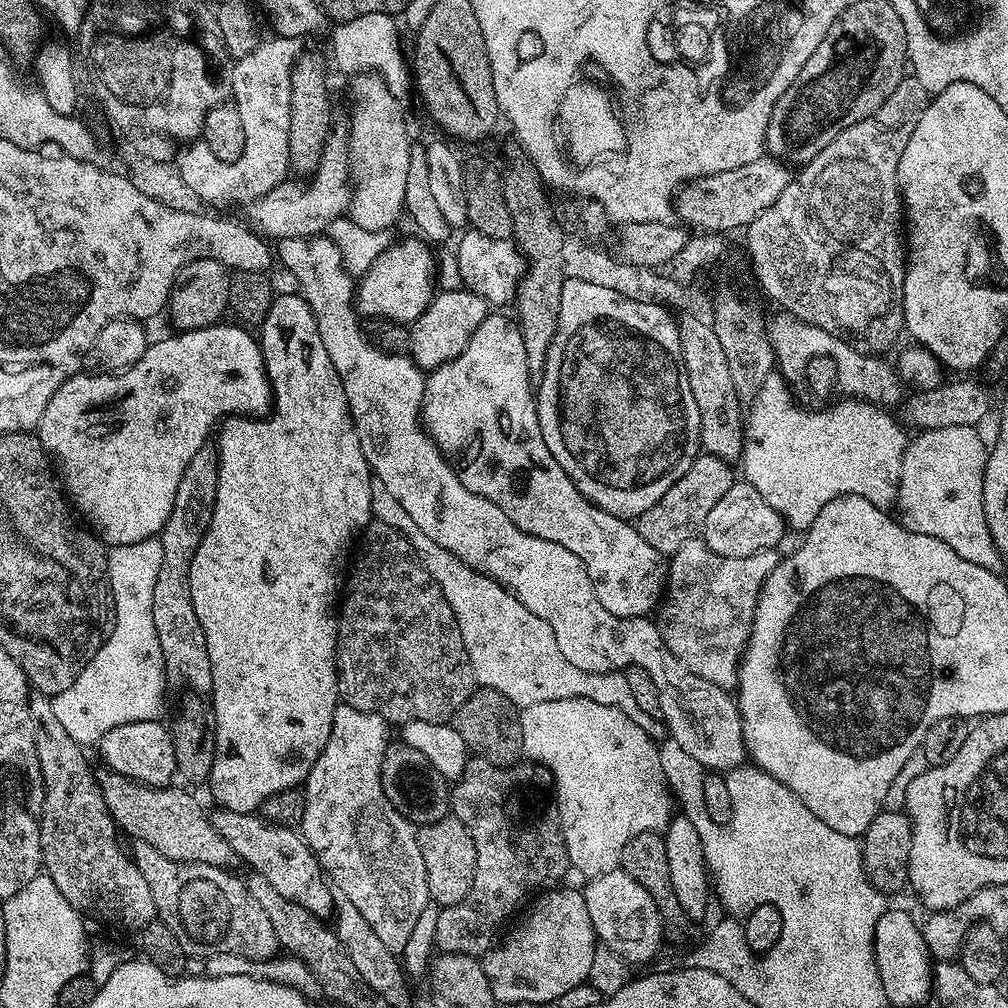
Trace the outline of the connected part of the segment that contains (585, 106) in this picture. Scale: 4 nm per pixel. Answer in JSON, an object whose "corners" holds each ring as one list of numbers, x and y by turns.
{"corners":[[580,80,573,82,567,88,566,94,563,95,563,100,557,112,557,119,563,133,564,130,566,132,564,140,569,157,579,167,595,163,597,160,607,158,611,155,620,155,627,148,628,130,620,114,617,112,613,99,611,102,607,92,594,84,580,82]]}

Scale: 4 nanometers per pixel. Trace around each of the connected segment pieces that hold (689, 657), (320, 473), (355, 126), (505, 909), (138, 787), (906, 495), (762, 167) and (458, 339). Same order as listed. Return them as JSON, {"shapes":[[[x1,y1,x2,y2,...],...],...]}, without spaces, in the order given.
{"shapes":[[[700,538,686,542,686,546,678,546,678,550,671,553,670,559,667,561,668,575,666,577,666,587,664,589,664,595,658,605,658,611,654,616,654,623,656,627,659,628,668,649,671,650,691,672,698,674,698,678,706,678,706,682,714,682,714,686,725,690,732,690,737,687,740,678,740,658,748,646,749,638,752,637,752,624,756,621,756,607,758,606,760,591,766,582,766,578,775,570,777,564,779,564,782,559,781,553,778,553,779,551,777,551,776,548,767,548,766,550,758,550,758,554,750,554,746,558,722,558,722,554,714,554,714,550,710,550,704,545,703,539]],[[299,294,277,295,273,299,263,324,259,325,258,339,268,383,272,385,272,407,266,418,233,415,219,425,219,428,221,427,220,444,218,443,220,465,218,466,214,514,194,554,194,562,190,562,190,602,194,602,194,614,198,614,200,619,212,667,210,711,214,717,216,749,214,750,214,766,212,773,208,775,207,787,212,788,212,796,220,803,217,805,221,809,245,814,255,813,266,798,287,788,303,785,308,779,314,762,318,762,326,746,326,738,330,738,330,726,334,722,334,710,338,703,336,634,338,631,338,593,346,580,344,559,348,556,348,547,351,544,353,547,354,541,373,519,372,482,374,477,372,470,358,442,356,427,346,402,346,390,338,378,338,370,334,370,334,362,330,362,330,354,326,354,326,346,322,346,322,338,316,329,314,314,304,297]],[[357,73,351,80,354,112,348,137,354,189,350,217,362,228,389,231,404,214,407,171,412,152,402,112,404,106,376,73]],[[472,758,464,771,467,779,461,778,451,785,450,812,462,822,462,826,466,826,470,838,474,838,476,869,468,897,454,906,440,909,434,938,435,947,441,953,483,957,497,943,496,935,499,934,504,919,527,898,528,892,547,889,563,881,560,879,570,872,564,831,560,828,560,811,551,795,544,796,544,791,547,788,549,791,550,788,545,772,542,765,531,762,517,762,503,768,479,758]],[[111,770,100,772,98,779,108,812,123,835,125,832,132,840,154,846,154,850,166,854,166,858,209,864,215,868,228,868,230,862,233,863,230,842,214,830,209,813,204,813,203,806,186,789,177,786,152,788]],[[942,426,925,428,908,441,902,458,898,519,905,528,918,534,930,534,954,550,966,562,982,566,982,570,1003,573,1005,564,998,546,986,526,986,510,982,498,984,471,990,451,989,445,973,426]],[[771,158,751,160,742,166,734,166,734,170,722,170,689,180,674,197,674,212,691,229,730,234,735,228,743,229,754,222,754,218,758,218,766,206,778,202,778,194,786,190,789,179,787,163]],[[463,286,452,291,437,291,426,306,426,310,422,310,417,320,411,321,408,329,410,334,408,352,413,362,421,370,431,370,458,358,458,354,466,350,470,338,474,338,474,330,478,330,478,326,482,326,482,322,489,315,488,301]]]}

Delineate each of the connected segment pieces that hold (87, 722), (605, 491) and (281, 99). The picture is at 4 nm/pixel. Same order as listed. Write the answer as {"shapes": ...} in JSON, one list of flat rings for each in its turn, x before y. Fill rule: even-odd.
{"shapes":[[[158,538,133,544,117,544,108,552,108,583,114,605,112,630,98,654,94,654,94,658,90,658,82,674,74,678,74,686,51,697,59,724,66,729,66,734,70,734,70,738,74,738,74,742,81,746,99,745,100,739,114,726,130,722,150,722,163,717,164,688,166,689,164,655,158,642,158,634,154,630,154,582,158,582,158,569,161,566,162,542]],[[567,280,562,286,562,306,558,310,556,333,550,342,546,366,538,378,538,387,534,395,542,438,550,454,554,454,558,466,566,470,574,486,590,503,597,504,602,510,618,518,629,522,635,521,637,516,650,510,650,506,654,506,654,502,658,502,658,498,662,498,662,494,666,494,666,490,670,490,670,486,674,486,674,482,678,482,678,478,682,478,682,474,686,474,686,470,690,470,690,466,696,461,698,449,701,447,700,415,698,406,694,406,694,394,690,394,690,382,686,378,686,366,682,362,677,317,662,304,631,301,614,290,594,286,593,283]],[[273,35,273,40,261,39,250,54,239,57,232,64,231,99,240,109,246,130,246,150,242,150,242,158,235,162,222,162,216,156,209,155,208,160,196,160,196,152,188,146,178,156,178,167,182,182,189,193,192,192,200,200,208,204,241,204,247,206,257,196,264,196,274,186,278,186,289,175,288,166,288,131,290,130,290,74,296,65,296,57,301,55,302,47,299,39]]]}

